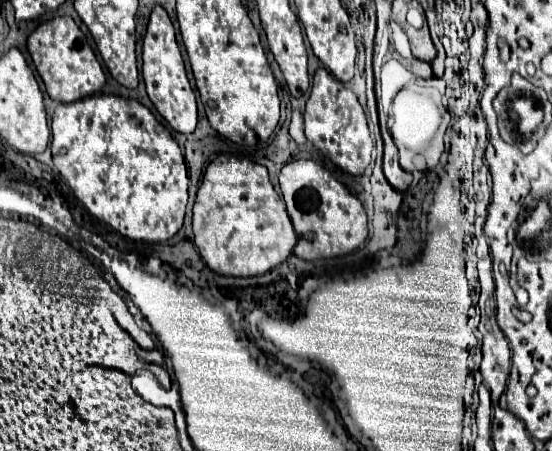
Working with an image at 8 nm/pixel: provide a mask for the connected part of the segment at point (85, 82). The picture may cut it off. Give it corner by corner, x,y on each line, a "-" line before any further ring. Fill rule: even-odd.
53,17
51,21
39,25
27,39
31,59
45,83
49,97
57,103
73,103
89,97
103,89
105,73
97,61
93,49
89,47
85,35
71,17

